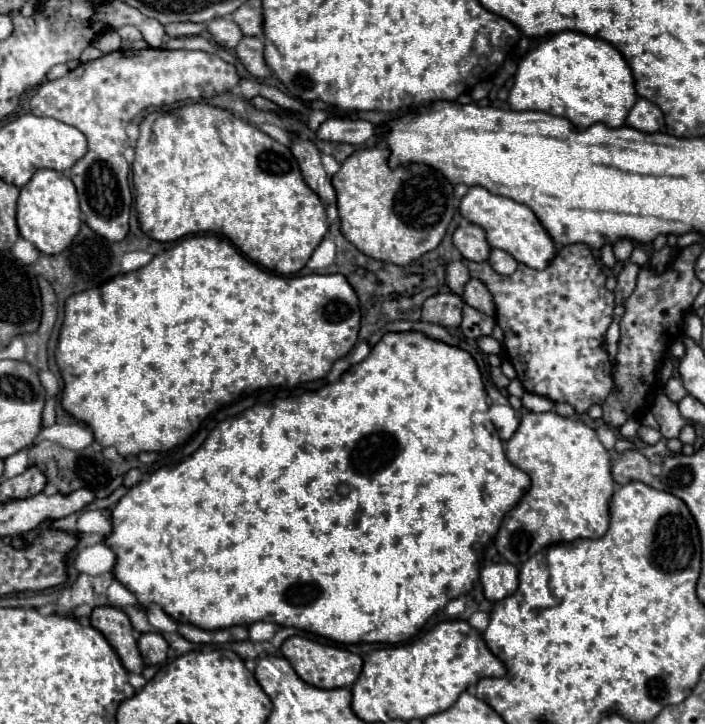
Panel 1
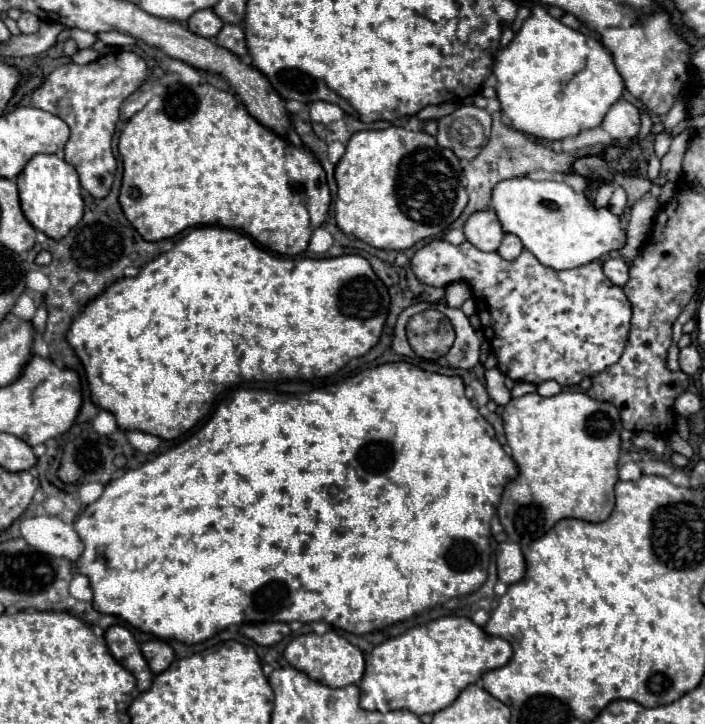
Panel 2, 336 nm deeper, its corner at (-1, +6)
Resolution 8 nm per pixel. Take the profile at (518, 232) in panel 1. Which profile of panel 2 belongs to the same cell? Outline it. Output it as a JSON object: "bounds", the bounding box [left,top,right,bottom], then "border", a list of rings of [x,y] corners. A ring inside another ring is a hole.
{"bounds":[491,178,625,270],"border":[[[529,178],[503,180],[491,192],[491,210],[497,214],[497,218],[501,222],[501,228],[505,232],[519,236],[523,246],[529,252],[533,252],[535,258],[543,266],[549,266],[549,268],[555,268],[555,270],[569,270],[569,268],[577,268],[577,266],[589,264],[591,260],[603,258],[611,250],[621,248],[623,242],[625,242],[625,232],[619,228],[619,218],[615,214],[611,214],[607,208],[597,210],[593,204],[589,204],[589,198],[587,198],[585,192],[575,192],[565,182],[549,182],[549,180],[537,182],[537,180],[529,180]],[[543,200],[555,202],[557,210],[545,208],[541,204]]]}

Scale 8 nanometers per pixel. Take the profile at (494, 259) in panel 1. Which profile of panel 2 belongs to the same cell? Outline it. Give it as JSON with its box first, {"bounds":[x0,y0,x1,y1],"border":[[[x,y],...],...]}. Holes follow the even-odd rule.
{"bounds":[499,234,523,260],"border":[[[505,234],[501,246],[499,246],[499,256],[503,256],[505,260],[515,260],[523,250],[523,244],[521,240],[515,236],[515,234]]]}

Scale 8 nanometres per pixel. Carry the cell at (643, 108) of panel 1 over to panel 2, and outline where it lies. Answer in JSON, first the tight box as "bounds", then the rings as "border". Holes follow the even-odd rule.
{"bounds":[601,100,641,140],"border":[[[619,100],[615,102],[601,128],[613,138],[613,140],[631,140],[637,136],[639,132],[639,126],[641,126],[641,112],[635,104],[627,102],[627,100]]]}

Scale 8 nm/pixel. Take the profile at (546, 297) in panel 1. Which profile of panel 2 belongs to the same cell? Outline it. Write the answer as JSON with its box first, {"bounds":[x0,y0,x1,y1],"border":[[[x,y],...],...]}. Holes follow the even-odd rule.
{"bounds":[415,240,631,388],"border":[[[433,240],[415,252],[415,276],[429,286],[445,288],[451,282],[463,280],[473,288],[473,300],[481,318],[481,328],[497,356],[497,368],[515,382],[541,384],[555,380],[563,388],[577,386],[583,378],[595,376],[619,362],[629,328],[631,304],[621,286],[611,284],[603,274],[603,260],[593,260],[573,270],[553,270],[543,266],[529,250],[523,250],[517,260],[503,260],[497,252],[481,252],[471,242],[451,246],[443,240]]]}

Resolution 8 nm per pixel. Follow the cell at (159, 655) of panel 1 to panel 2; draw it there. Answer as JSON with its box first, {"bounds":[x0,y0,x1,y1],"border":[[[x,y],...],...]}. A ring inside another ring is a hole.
{"bounds":[141,640,175,674],"border":[[[149,640],[141,646],[141,652],[151,668],[153,674],[159,674],[163,670],[169,668],[169,664],[173,662],[175,654],[173,654],[173,648],[167,644],[167,642],[161,642],[161,640]]]}

